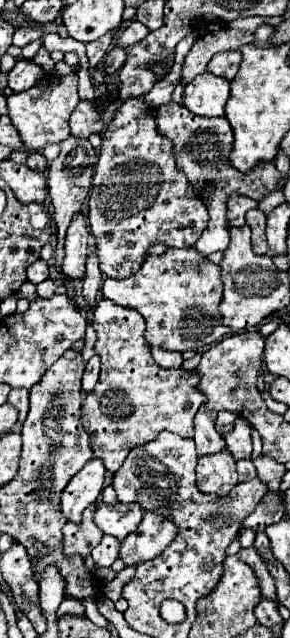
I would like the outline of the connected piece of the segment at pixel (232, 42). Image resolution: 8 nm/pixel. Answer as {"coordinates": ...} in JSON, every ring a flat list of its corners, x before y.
{"coordinates":[[231,27,209,32,202,38,198,38,192,50,186,54,186,60,182,66,182,84,188,84,198,74,204,74,206,64,214,54,226,52,226,50,238,50,250,42,254,42,252,32,240,32,240,30,232,30]]}

